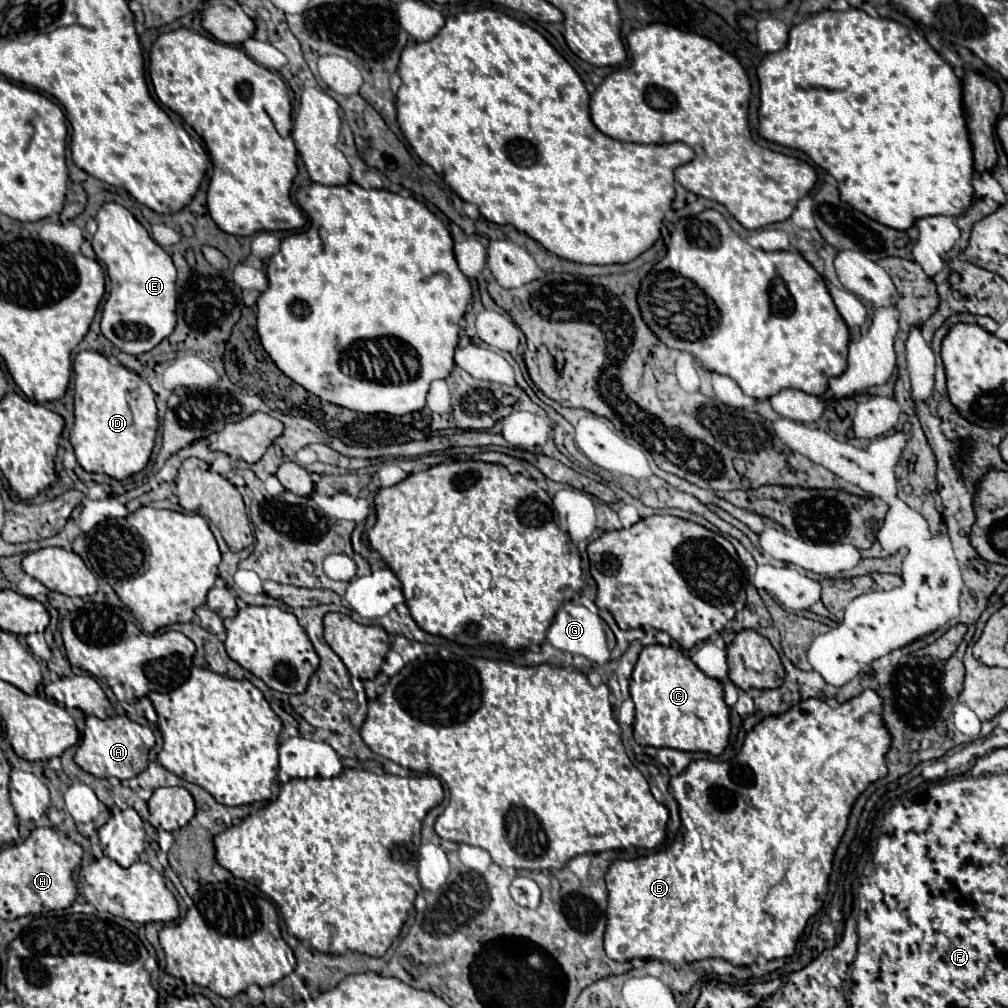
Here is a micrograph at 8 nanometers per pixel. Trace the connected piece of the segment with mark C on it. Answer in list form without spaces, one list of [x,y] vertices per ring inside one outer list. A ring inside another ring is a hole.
[[[658,644],[646,646],[638,656],[638,662],[630,678],[630,696],[636,704],[634,740],[640,746],[674,748],[674,750],[684,750],[684,752],[708,752],[714,756],[724,752],[728,744],[728,736],[730,736],[730,708],[724,702],[722,684],[716,678],[706,676],[678,648],[658,646]]]

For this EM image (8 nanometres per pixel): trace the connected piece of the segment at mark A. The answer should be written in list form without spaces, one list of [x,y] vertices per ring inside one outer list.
[[[88,716],[74,762],[92,776],[98,776],[98,778],[116,776],[118,780],[128,780],[146,770],[148,752],[152,746],[154,746],[152,730],[148,726],[140,726],[132,722],[128,716],[114,716],[106,720]]]

